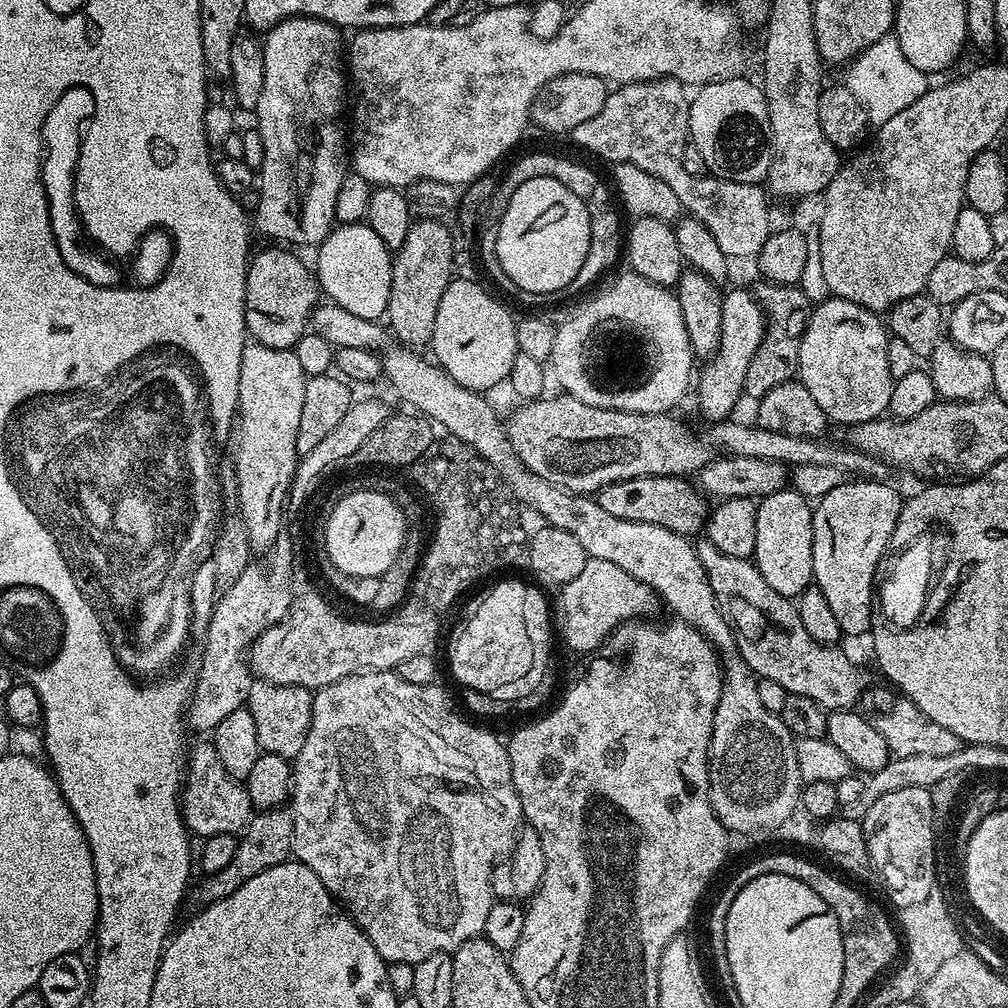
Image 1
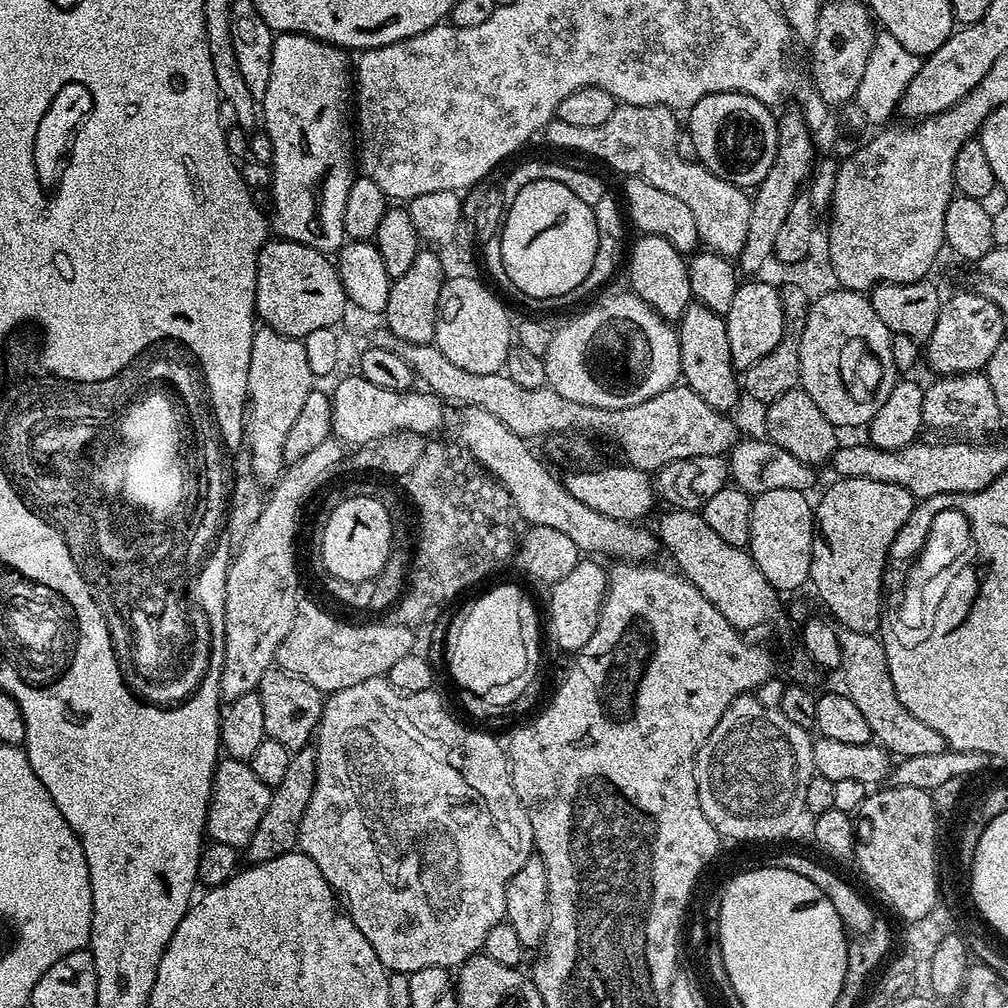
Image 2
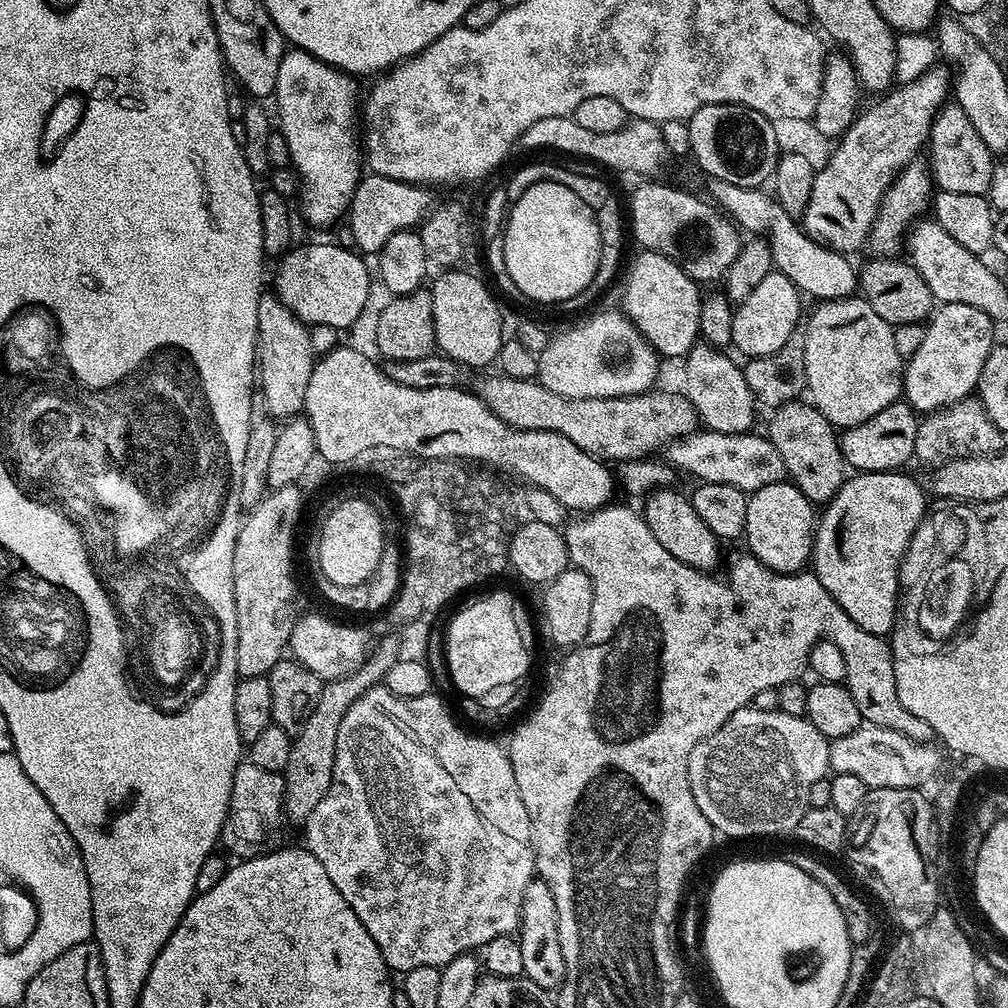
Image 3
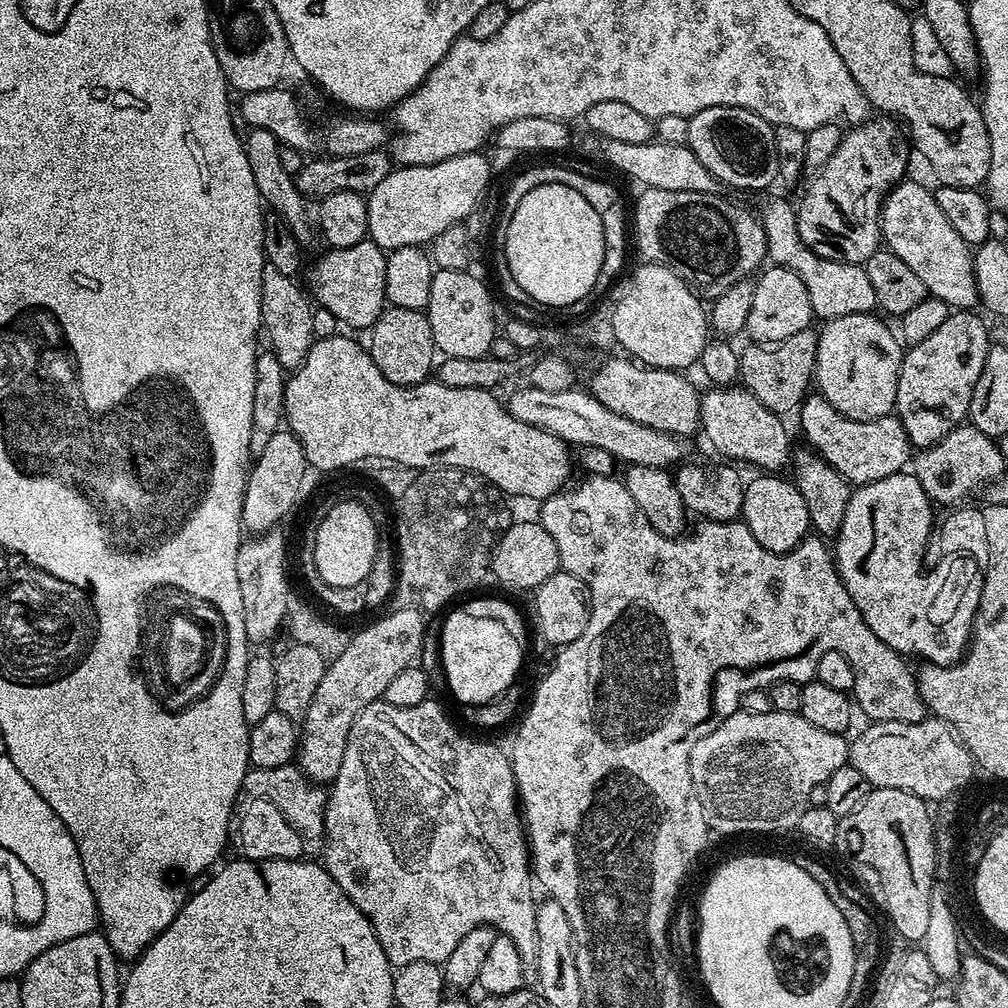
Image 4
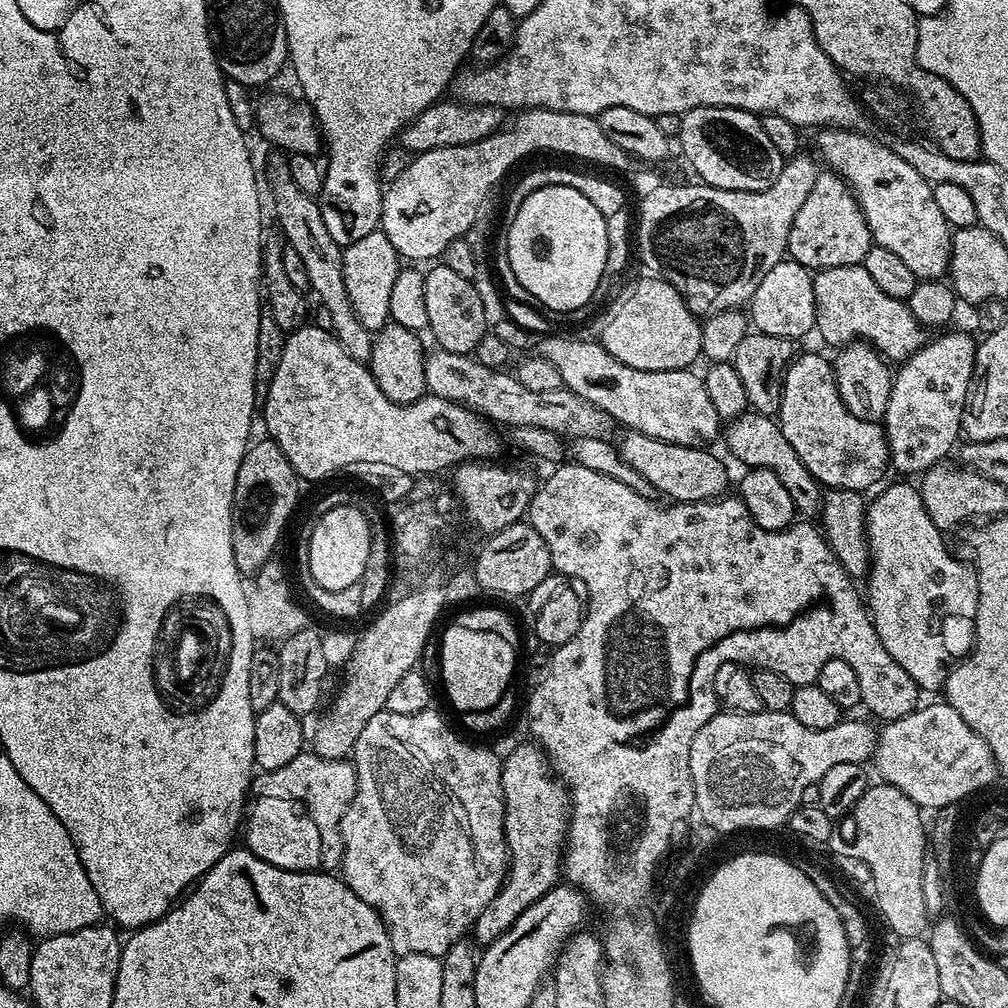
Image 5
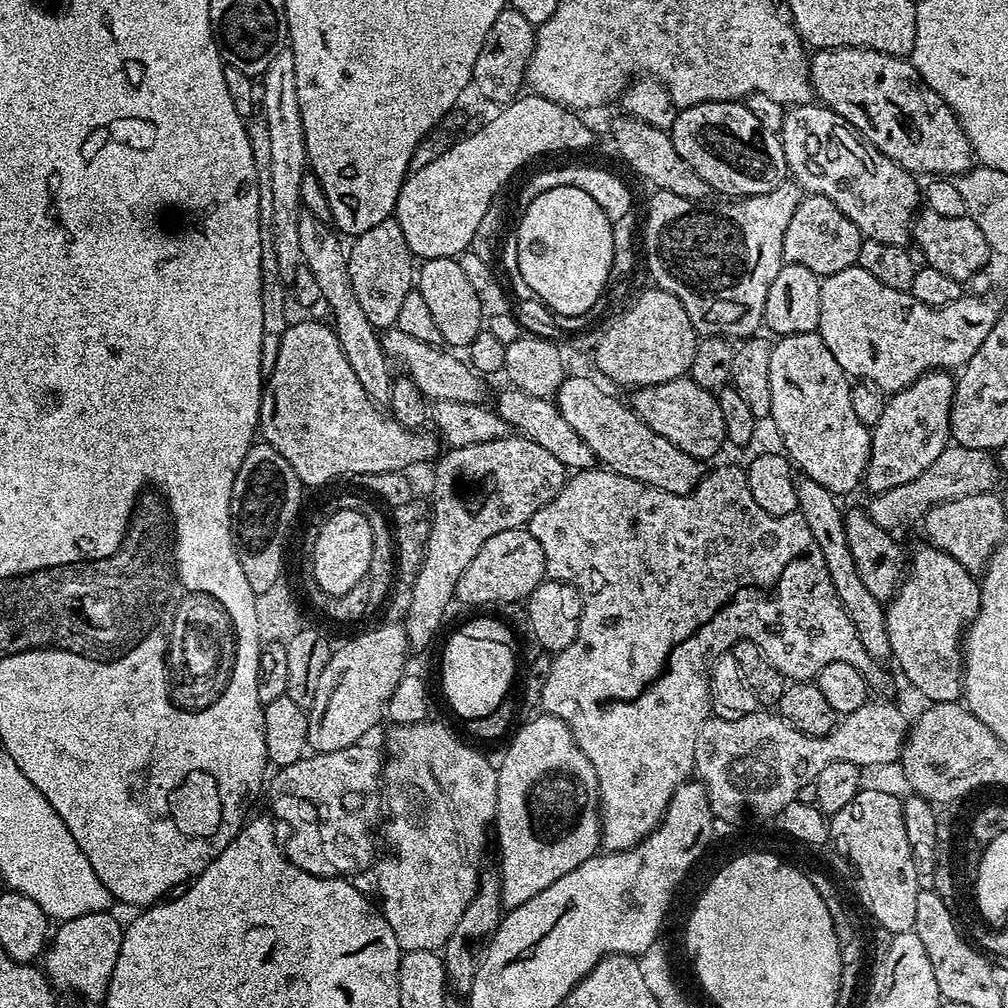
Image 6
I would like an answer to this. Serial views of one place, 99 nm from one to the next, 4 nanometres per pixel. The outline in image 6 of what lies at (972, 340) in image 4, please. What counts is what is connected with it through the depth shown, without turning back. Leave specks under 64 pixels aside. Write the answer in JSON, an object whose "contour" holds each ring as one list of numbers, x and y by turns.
{"contour":[[933,370,920,376,910,386,901,392,891,393,887,397,884,413,878,422,871,425,872,449,868,459,868,470,864,473,863,487,869,488,872,494,893,490,902,483,911,482,918,477,950,444,952,427,950,414,952,413,952,399,956,393,956,380,953,373,948,370]]}

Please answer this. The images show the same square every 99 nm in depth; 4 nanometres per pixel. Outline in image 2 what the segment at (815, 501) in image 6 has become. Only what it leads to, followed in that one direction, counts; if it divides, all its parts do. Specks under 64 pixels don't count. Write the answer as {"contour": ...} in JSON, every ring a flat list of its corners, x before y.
{"contour":[[693,302,686,306,686,310,680,315,678,321,678,333,681,348,681,366,680,376,683,383,694,390,694,394,698,394,698,398,705,400,710,407,716,408,719,412,727,413,728,408,732,408,736,404,736,399,742,396,742,384,738,379,737,369,732,366,730,358,730,338,726,338,726,319,723,316,712,312,706,305,699,302]]}

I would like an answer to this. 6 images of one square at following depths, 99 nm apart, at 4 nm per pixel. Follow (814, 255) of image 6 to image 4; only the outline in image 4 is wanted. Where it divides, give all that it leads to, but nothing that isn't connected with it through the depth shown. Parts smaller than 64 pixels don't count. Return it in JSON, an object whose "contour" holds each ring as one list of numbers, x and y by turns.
{"contour":[[883,114,869,118,863,124,849,127,841,135,838,150,830,154,830,162,826,162,815,173,812,185,804,192,800,204,796,208,796,225,798,234,804,242,820,257,828,260,845,261,847,264,863,264,880,246,880,207,889,190,895,188,905,179,908,168,908,152,910,144,906,132,895,119]]}

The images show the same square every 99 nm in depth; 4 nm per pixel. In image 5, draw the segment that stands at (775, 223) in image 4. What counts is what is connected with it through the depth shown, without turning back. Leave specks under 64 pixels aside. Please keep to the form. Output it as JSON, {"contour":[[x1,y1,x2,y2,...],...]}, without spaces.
{"contour":[[863,263,817,271,813,275,812,281,814,282,814,302,816,303,815,331,820,332,821,338,826,343,836,344,835,346,853,342,870,344,889,362,909,360,926,343,926,330,916,321,914,314,910,314,907,303,898,298,890,298,890,294,886,294,878,287,874,278,870,278,870,274,866,274]]}

